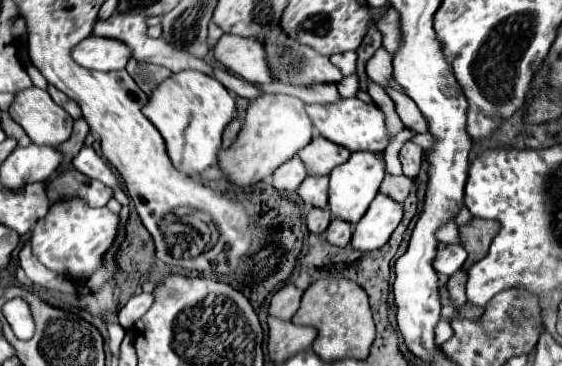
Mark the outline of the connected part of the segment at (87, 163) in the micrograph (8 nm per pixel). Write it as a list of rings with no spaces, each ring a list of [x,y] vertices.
[[[82,147],[80,153],[72,159],[72,167],[74,167],[76,171],[80,171],[80,173],[92,177],[92,179],[98,179],[98,181],[106,183],[106,185],[114,191],[114,197],[116,197],[122,205],[128,205],[128,195],[122,191],[116,173],[112,171],[110,163],[108,163],[102,155],[98,155],[98,153],[94,151],[94,147]]]

